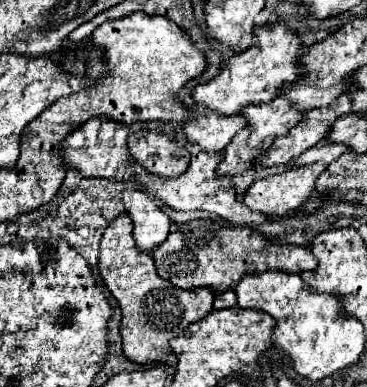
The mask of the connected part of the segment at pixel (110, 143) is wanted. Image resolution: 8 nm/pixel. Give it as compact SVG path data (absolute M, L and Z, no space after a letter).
M94 117L64 139L62 157L68 167L78 169L84 177L106 177L106 179L114 179L114 181L128 181L134 177L134 171L132 171L134 159L128 151L126 137L138 129L140 129L138 123L122 125L122 123L110 121L106 117Z

